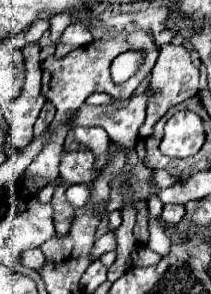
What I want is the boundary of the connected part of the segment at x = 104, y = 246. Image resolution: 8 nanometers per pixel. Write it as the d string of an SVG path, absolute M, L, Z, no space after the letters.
M108 231L106 235L102 235L100 239L96 239L94 249L92 249L92 261L100 259L104 253L114 251L116 249L116 239L114 239L114 231Z

